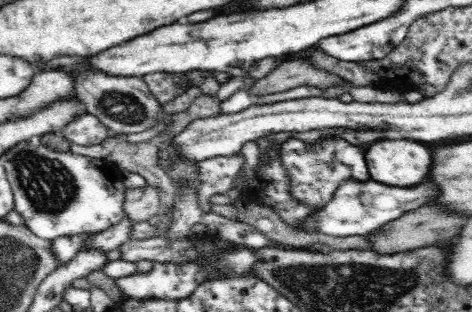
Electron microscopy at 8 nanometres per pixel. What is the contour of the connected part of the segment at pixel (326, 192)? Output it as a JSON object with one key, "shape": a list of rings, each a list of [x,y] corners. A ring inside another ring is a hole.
{"shape":[[[338,136],[319,141],[311,149],[305,148],[305,144],[297,139],[283,142],[281,158],[287,166],[287,174],[292,179],[292,193],[301,203],[307,203],[314,209],[322,209],[329,199],[333,197],[333,191],[343,181],[369,181],[370,175],[365,167],[364,153],[357,151],[344,139]]]}

